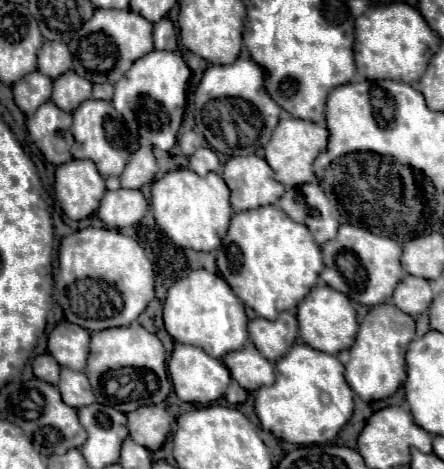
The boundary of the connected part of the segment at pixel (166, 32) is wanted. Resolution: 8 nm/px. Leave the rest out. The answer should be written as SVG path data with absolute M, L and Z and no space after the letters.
M164 18L154 24L154 48L158 50L176 50L176 28L170 18Z

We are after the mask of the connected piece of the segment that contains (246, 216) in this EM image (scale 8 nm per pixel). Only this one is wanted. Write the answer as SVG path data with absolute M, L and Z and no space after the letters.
M260 206L256 210L246 210L246 212L236 212L230 220L228 234L224 238L224 246L236 244L240 248L238 258L216 258L218 270L222 278L230 284L232 292L246 304L250 306L258 316L266 320L276 320L276 316L284 310L292 310L298 306L298 302L310 292L310 288L316 284L318 274L322 272L322 252L320 246L316 244L312 232L308 230L306 224L298 224L292 218L288 218L280 208L276 206Z

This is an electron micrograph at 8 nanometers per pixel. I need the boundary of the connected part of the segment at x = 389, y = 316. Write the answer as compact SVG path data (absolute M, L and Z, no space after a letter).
M392 302L370 308L364 316L356 342L350 348L350 362L346 364L346 380L362 400L380 400L392 396L404 382L404 352L408 342L416 336L416 320L400 312Z

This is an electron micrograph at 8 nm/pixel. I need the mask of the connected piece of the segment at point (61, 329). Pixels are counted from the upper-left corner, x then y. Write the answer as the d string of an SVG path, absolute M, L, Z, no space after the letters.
M68 320L58 322L48 336L48 352L60 366L72 370L86 368L88 344L90 344L90 332Z

